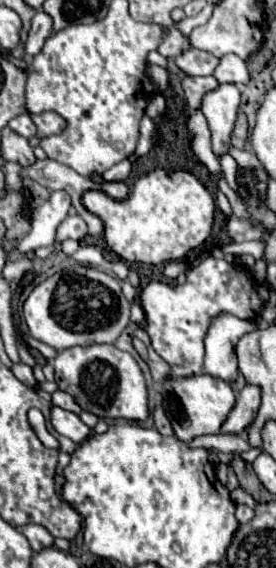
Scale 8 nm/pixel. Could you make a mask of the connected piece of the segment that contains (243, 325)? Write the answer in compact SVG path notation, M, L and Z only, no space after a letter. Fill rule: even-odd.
M233 315L213 319L205 337L205 373L233 383L237 379L235 343L241 335L251 333L253 329L255 325L251 321L241 321Z

